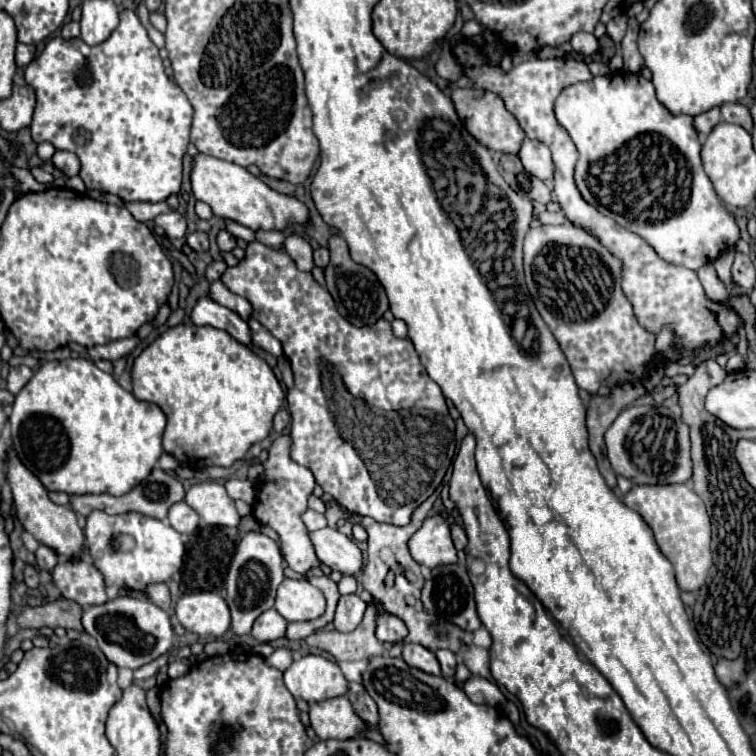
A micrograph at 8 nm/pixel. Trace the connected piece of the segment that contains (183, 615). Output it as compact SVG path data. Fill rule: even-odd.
M212 591L190 593L190 595L180 597L178 603L176 603L176 617L178 617L180 625L186 631L198 633L200 637L214 637L214 639L218 639L230 627L230 611L228 611L228 605L226 605L226 601L218 593L212 593Z

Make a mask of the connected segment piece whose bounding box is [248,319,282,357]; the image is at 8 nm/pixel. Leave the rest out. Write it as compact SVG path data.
M250 319L248 321L248 327L250 327L250 337L252 337L252 345L258 349L258 351L266 351L274 357L280 357L282 355L282 347L280 347L280 341L264 327L260 325L256 319Z

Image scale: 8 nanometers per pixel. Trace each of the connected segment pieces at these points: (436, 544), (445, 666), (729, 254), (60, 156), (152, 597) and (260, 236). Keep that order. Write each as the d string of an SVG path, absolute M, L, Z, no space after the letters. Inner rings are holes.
M438 515L424 519L422 527L410 537L408 549L412 559L428 569L452 565L458 561L454 543L450 539L448 521Z
M436 649L434 651L440 667L442 667L442 675L444 677L452 677L454 675L454 669L456 669L456 655L448 649Z
M728 249L724 251L716 261L714 261L714 267L718 271L718 277L724 285L734 285L732 281L732 275L730 275L730 267L732 267L732 259L734 259L734 249Z
M56 151L52 157L52 163L60 171L64 171L66 177L74 177L80 171L80 159L76 153L70 153L70 151Z
M166 583L148 585L144 593L146 593L148 601L152 601L154 605L158 605L160 609L168 609L168 607L170 607L170 591L168 591Z
M256 231L256 241L268 245L268 247L284 247L284 233L282 231Z

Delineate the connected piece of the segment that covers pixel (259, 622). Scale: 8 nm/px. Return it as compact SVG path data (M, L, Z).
M268 609L254 621L252 635L260 643L270 643L270 641L284 637L286 625L288 625L288 621L276 609Z

